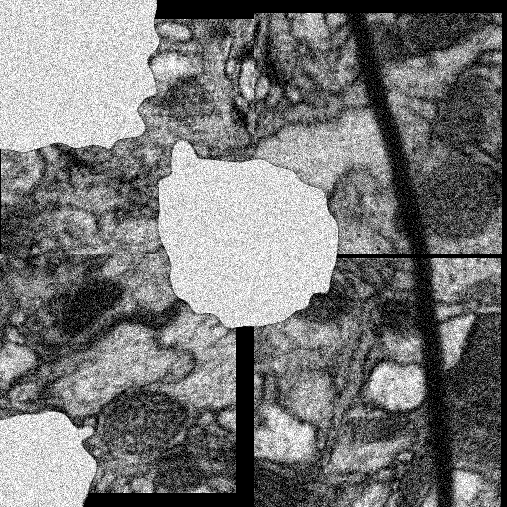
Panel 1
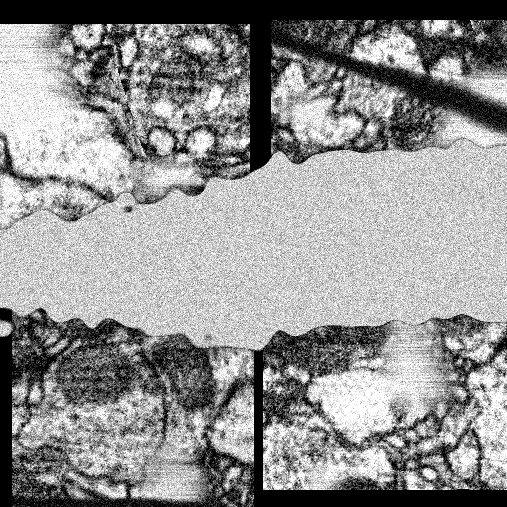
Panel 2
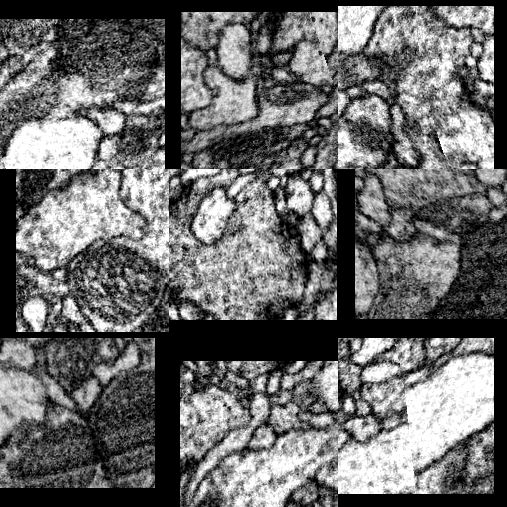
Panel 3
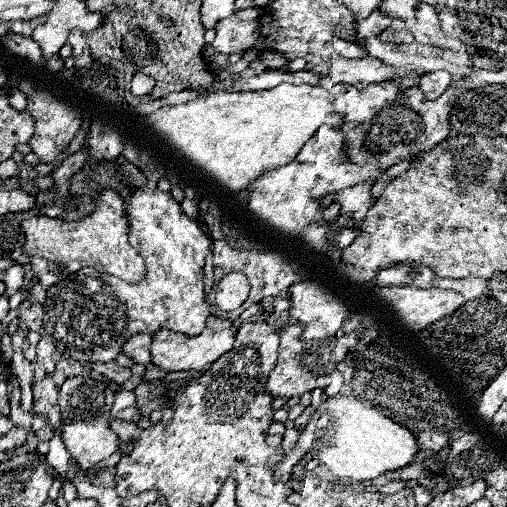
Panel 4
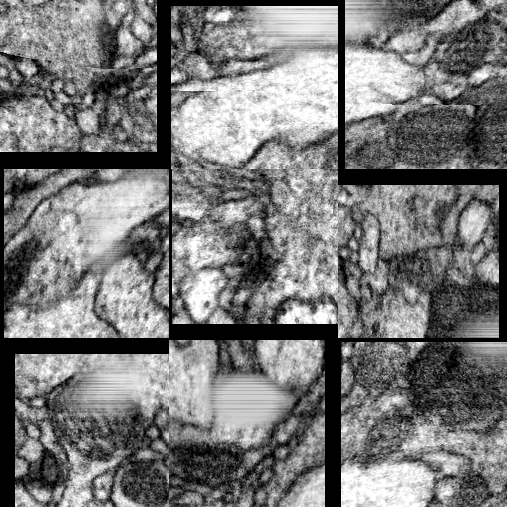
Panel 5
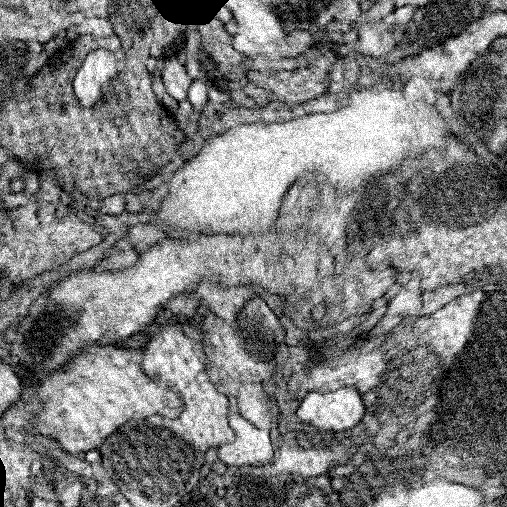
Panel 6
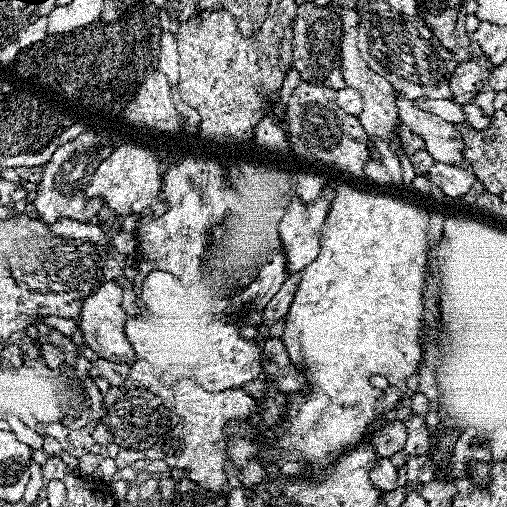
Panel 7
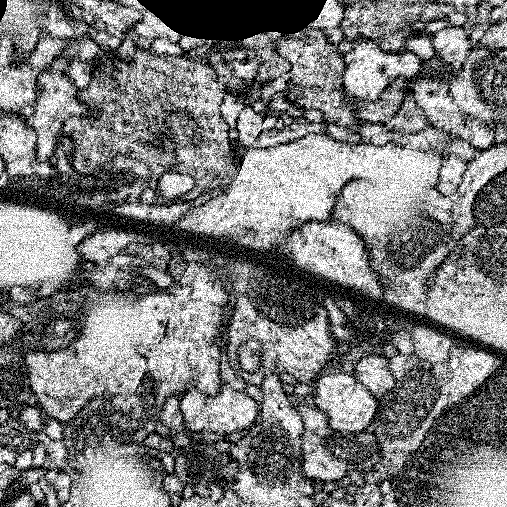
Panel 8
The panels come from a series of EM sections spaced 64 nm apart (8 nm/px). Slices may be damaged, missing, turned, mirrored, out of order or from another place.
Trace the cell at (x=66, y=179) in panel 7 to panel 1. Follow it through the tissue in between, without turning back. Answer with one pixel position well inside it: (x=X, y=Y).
(x=368, y=440)

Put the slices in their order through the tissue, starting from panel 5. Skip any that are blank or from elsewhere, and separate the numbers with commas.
5, 3, 6, 1, 2, 8, 4, 7

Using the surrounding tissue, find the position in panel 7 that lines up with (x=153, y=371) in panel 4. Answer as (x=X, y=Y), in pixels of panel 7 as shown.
(x=89, y=348)

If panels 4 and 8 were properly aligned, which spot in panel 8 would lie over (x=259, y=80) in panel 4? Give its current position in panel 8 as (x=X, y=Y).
(x=291, y=132)

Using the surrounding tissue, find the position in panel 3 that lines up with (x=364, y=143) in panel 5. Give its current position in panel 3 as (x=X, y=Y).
(x=463, y=470)

